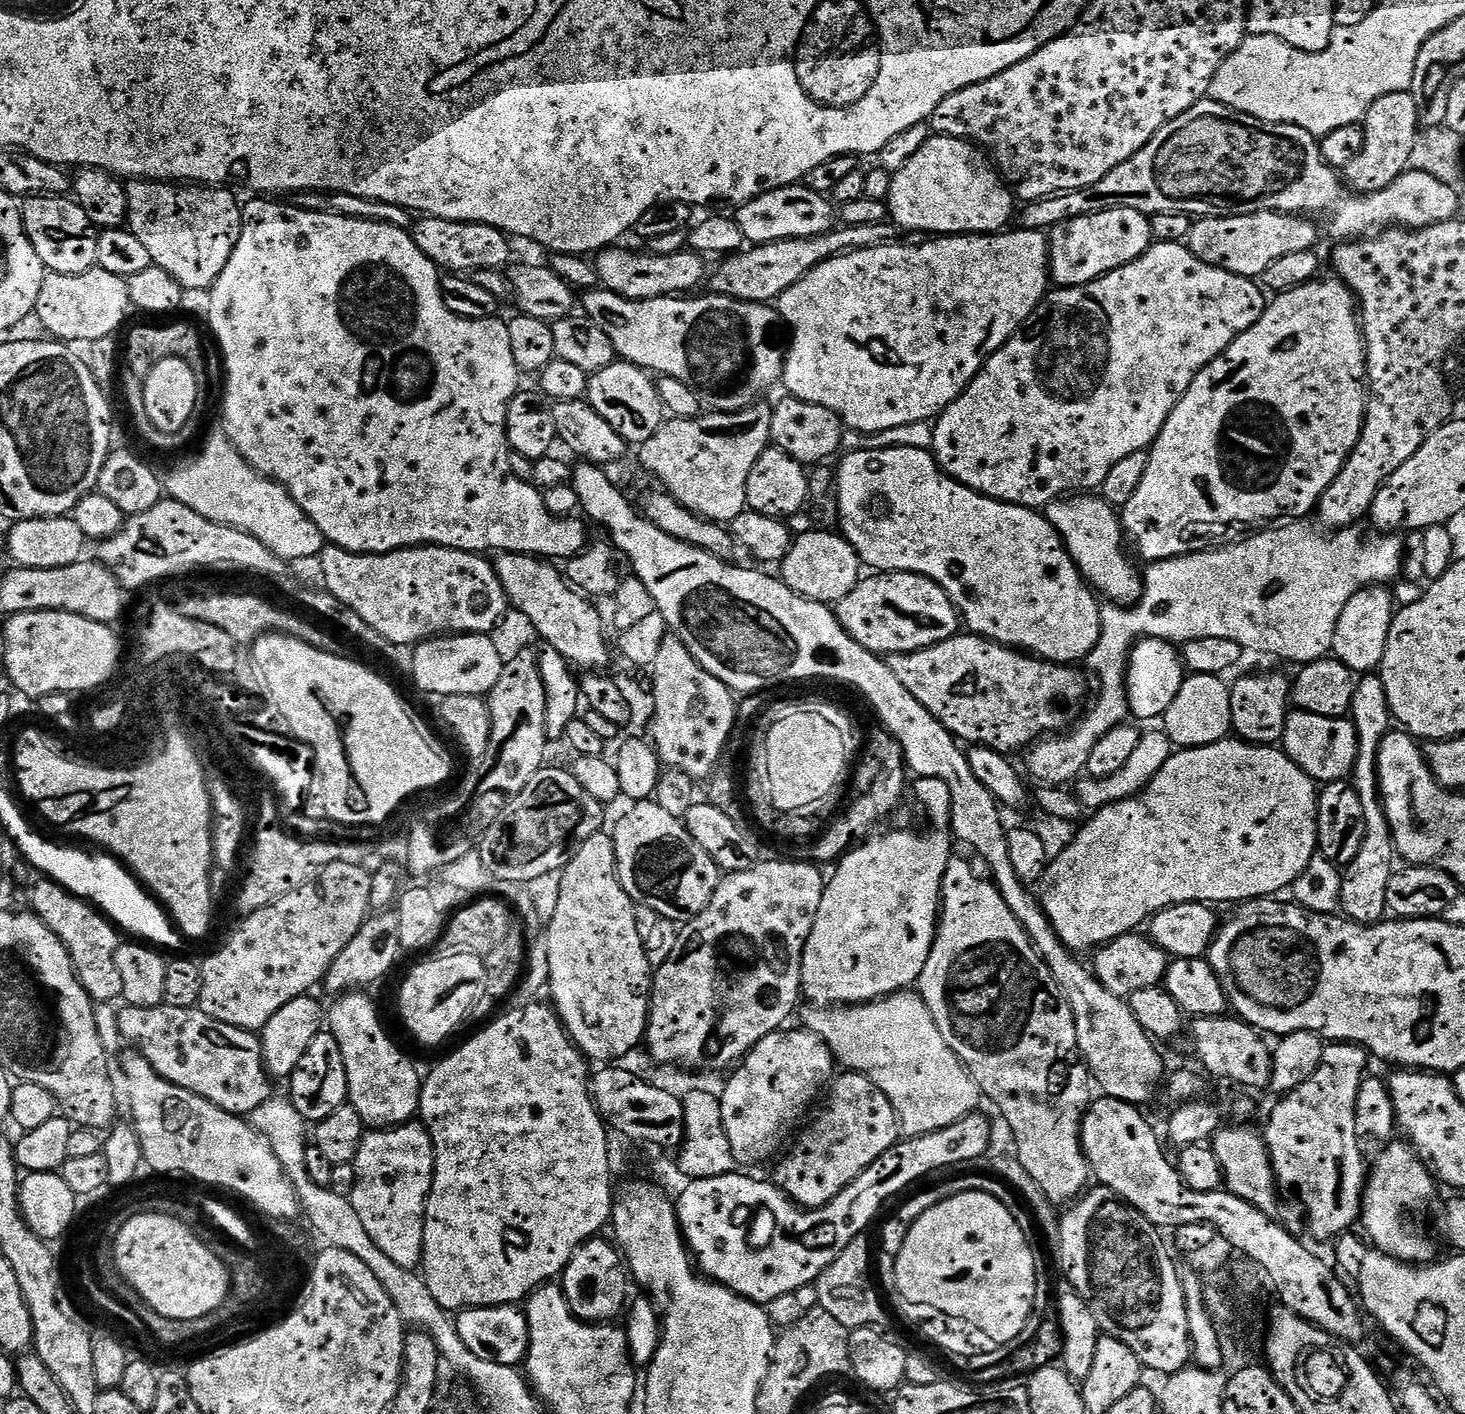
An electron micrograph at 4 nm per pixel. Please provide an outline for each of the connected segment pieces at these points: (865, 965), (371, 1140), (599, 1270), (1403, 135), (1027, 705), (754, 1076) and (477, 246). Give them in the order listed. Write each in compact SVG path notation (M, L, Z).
M938 778L917 779L916 800L924 807L924 812L928 815L928 820L934 827L929 832L888 832L885 836L877 835L869 838L859 846L840 857L835 865L836 873L830 876L827 881L824 893L822 894L822 906L818 906L818 918L814 918L814 930L804 947L804 957L802 958L802 982L804 983L802 992L808 996L816 1006L851 1006L853 1004L866 1004L873 1000L892 995L893 992L903 992L911 989L919 981L922 974L922 966L926 966L926 958L930 958L932 943L936 937L936 926L940 918L940 891L944 875L948 869L948 863L954 859L952 844L954 837L948 827L952 822L952 807L950 806L950 786Z
M409 1122L365 1131L354 1167L356 1185L350 1199L359 1217L362 1218L367 1234L370 1234L379 1250L398 1266L419 1269L424 1259L424 1211L432 1189L432 1175L436 1169L436 1145L433 1144L428 1129L423 1123Z
M593 1238L587 1240L580 1249L572 1255L572 1261L569 1262L562 1273L562 1287L564 1296L568 1300L570 1310L579 1320L589 1322L612 1322L617 1318L620 1311L625 1311L629 1303L628 1284L630 1285L630 1272L626 1267L626 1261L622 1255L621 1249L615 1243L607 1244L604 1238Z
M1411 91L1382 94L1382 98L1378 98L1378 102L1374 102L1364 115L1362 127L1364 145L1361 152L1342 169L1342 176L1353 193L1380 192L1403 172L1409 171L1410 154L1413 153L1417 133L1422 128Z
M957 634L918 652L889 655L887 662L898 682L902 682L902 686L906 686L906 690L910 690L910 694L914 694L914 698L918 698L918 702L922 702L957 741L969 740L969 745L993 748L995 752L1005 754L1011 753L1011 748L1027 749L1049 734L1071 729L1084 716L1090 700L1088 680L1079 672L1079 667L1053 664L1051 660L1006 648L983 636Z
M781 1030L762 1038L731 1073L733 1076L724 1093L719 1093L725 1134L734 1160L741 1165L760 1164L770 1159L783 1146L800 1115L833 1079L834 1057L828 1043L807 1030L788 1031Z
M424 216L410 228L414 242L426 258L430 258L441 269L452 274L475 274L481 270L504 270L513 259L509 237L494 226L458 222L446 218Z

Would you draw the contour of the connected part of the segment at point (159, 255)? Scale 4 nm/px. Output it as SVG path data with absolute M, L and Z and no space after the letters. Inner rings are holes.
M132 178L127 181L128 189L128 219L127 227L137 236L142 238L146 250L150 250L150 258L153 265L166 270L168 274L173 276L178 283L184 287L189 293L200 292L211 289L212 283L218 278L218 274L222 274L222 270L226 266L226 262L230 262L230 254L234 254L234 246L238 246L238 238L240 232L244 229L244 214L242 211L241 201L236 201L236 196L232 192L227 192L229 189L224 186L181 186L176 182L165 182L163 180L141 180Z

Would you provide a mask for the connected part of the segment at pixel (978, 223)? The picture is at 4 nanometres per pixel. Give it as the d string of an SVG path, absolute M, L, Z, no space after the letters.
M939 134L929 135L928 139L924 141L924 144L918 150L918 154L914 154L908 159L902 166L902 170L892 173L892 185L890 186L890 194L886 201L888 212L892 215L890 217L891 223L897 229L905 228L908 232L928 232L924 234L995 234L1003 232L1011 225L1008 223L1011 220L1013 223L1014 220L1014 212L1012 216L1012 204L1014 205L1014 197L1011 188L1005 184L1004 177L994 167L993 161L975 143L967 140L959 140L956 136L941 136Z

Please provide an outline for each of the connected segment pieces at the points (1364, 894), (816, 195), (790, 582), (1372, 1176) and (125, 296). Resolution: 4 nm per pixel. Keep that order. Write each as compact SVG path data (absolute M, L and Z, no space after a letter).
M1364 674L1357 679L1350 719L1357 728L1358 740L1357 760L1350 775L1350 783L1362 802L1366 834L1362 838L1362 846L1358 849L1354 862L1350 862L1343 869L1339 911L1355 924L1379 924L1386 916L1386 888L1394 873L1392 863L1397 863L1398 860L1390 822L1384 813L1384 801L1380 799L1376 769L1380 743L1394 724L1390 702L1386 698L1386 686L1382 686L1379 675Z
M803 184L775 188L739 205L734 212L737 225L745 229L745 239L757 244L772 244L774 241L794 237L814 237L835 227L835 205L820 192L812 191Z
M811 530L797 535L792 549L778 568L779 579L785 586L819 604L835 606L846 598L862 579L860 556L854 550L851 539L835 536L832 532Z
M1389 1142L1379 1149L1380 1157L1367 1173L1362 1195L1362 1225L1375 1251L1393 1256L1404 1264L1427 1266L1437 1259L1436 1244L1408 1212L1422 1211L1435 1198L1438 1181L1411 1144L1396 1143Z
M97 266L86 274L63 276L57 272L48 272L38 294L34 316L44 323L44 328L48 331L45 333L57 341L91 342L107 336L116 336L119 328L127 322L128 312L132 311L127 279Z

